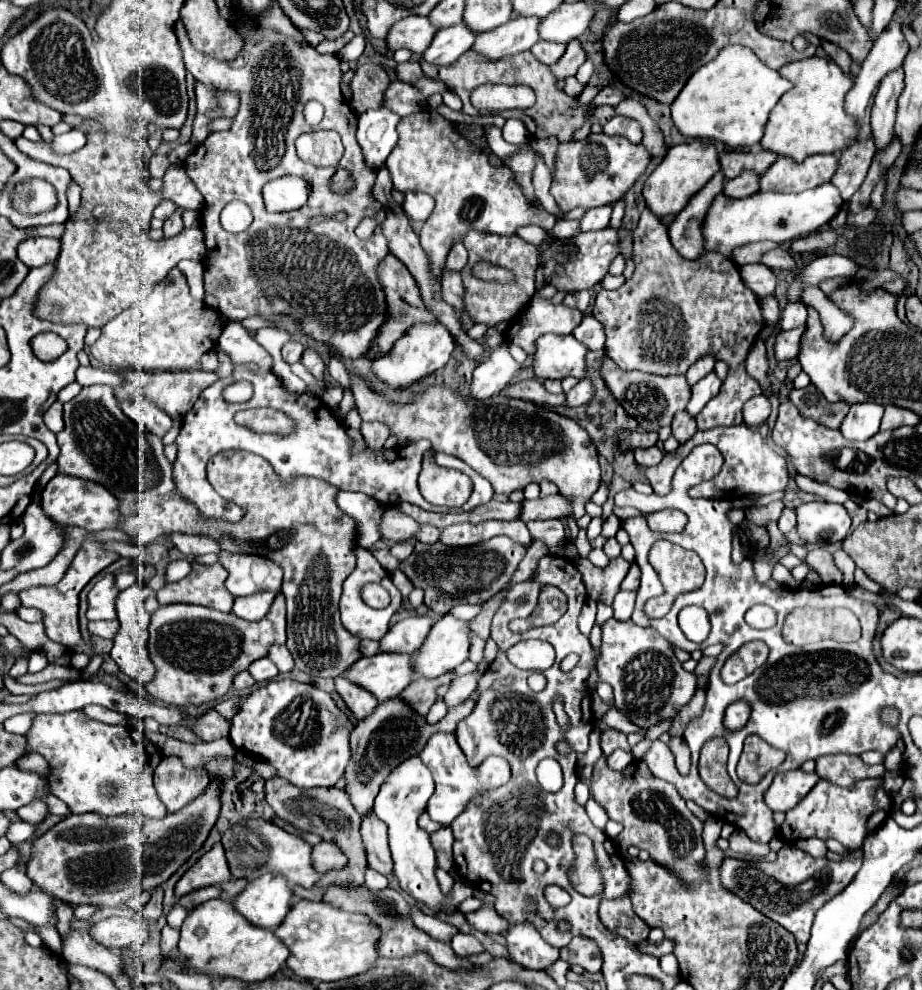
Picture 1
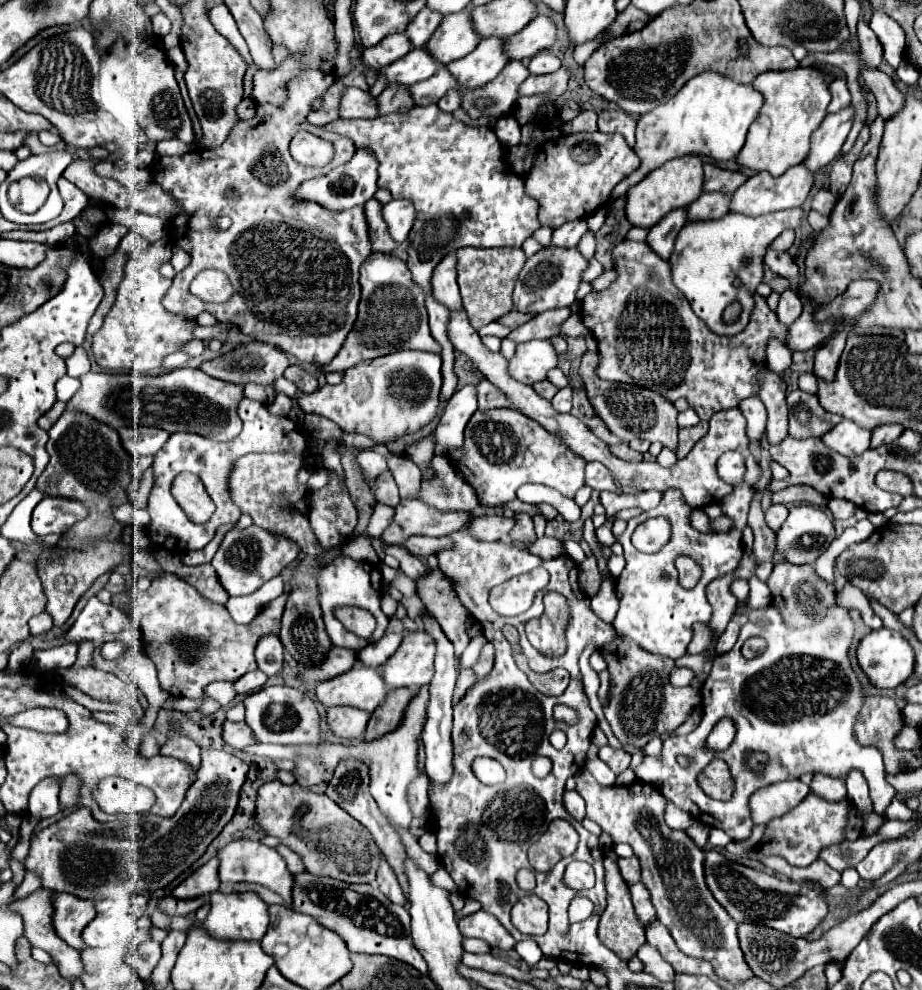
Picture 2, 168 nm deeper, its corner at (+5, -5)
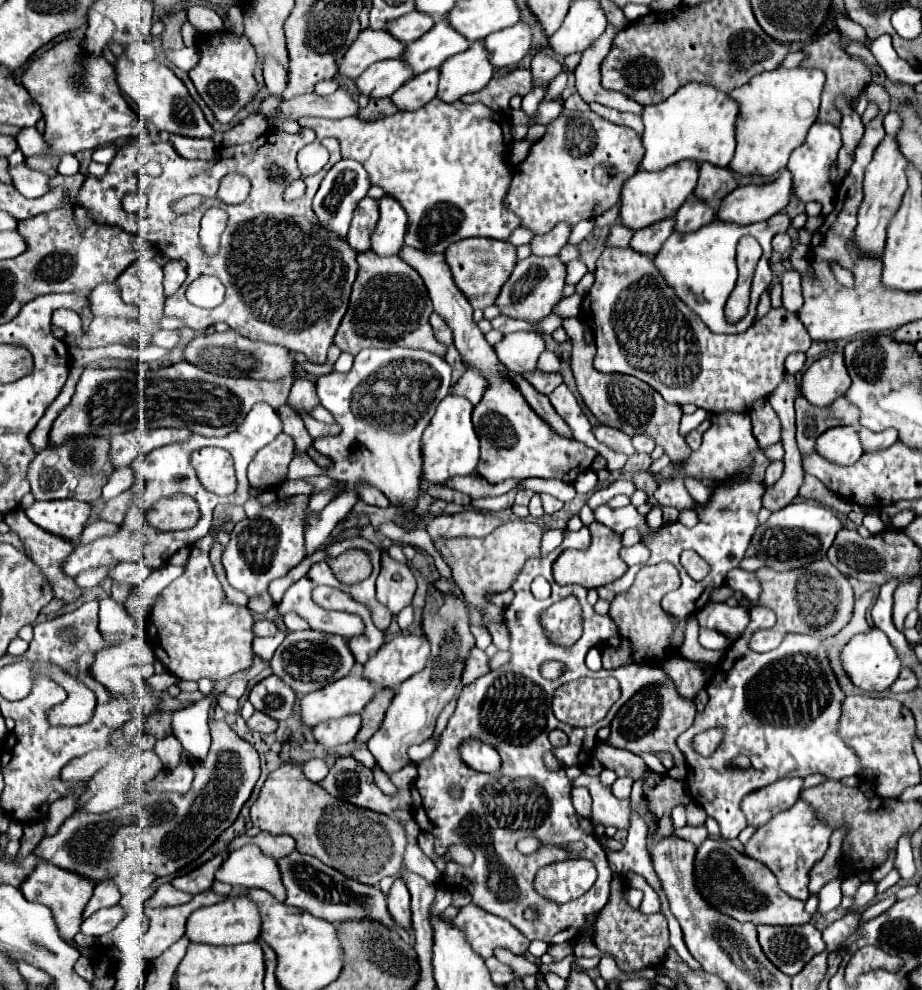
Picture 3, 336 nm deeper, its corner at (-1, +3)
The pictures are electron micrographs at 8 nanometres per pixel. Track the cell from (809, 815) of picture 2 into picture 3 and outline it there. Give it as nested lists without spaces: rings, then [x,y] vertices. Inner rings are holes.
[[[797,801],[791,809],[777,813],[767,825],[759,827],[753,833],[753,837],[745,843],[745,855],[767,865],[771,873],[777,877],[779,889],[785,891],[789,897],[807,901],[809,871],[825,855],[829,847],[829,837],[831,837],[831,827],[819,823],[815,811],[805,801]]]

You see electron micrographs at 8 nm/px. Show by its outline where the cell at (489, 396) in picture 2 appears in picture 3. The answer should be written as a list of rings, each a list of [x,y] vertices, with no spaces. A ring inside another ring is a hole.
[[[465,371],[463,377],[453,385],[451,393],[459,395],[459,397],[465,397],[473,405],[477,405],[481,401],[481,395],[483,395],[483,377],[479,377],[479,373]]]

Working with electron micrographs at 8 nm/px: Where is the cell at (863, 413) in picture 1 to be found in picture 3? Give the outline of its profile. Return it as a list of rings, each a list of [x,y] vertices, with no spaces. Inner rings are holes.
[[[833,427],[825,431],[817,437],[815,451],[835,465],[853,465],[863,455],[857,431],[853,427]]]

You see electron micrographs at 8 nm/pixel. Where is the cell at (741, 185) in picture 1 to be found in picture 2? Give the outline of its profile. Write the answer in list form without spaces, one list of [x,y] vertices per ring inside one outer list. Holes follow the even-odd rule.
[[[701,193],[693,205],[689,205],[689,221],[695,219],[719,219],[729,213],[731,197],[725,193]]]

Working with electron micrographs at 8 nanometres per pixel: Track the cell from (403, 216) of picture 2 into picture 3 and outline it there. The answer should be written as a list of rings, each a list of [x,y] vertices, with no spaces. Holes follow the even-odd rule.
[[[393,197],[379,201],[379,221],[371,235],[371,251],[379,257],[397,255],[403,245],[403,233],[407,231],[407,213]]]

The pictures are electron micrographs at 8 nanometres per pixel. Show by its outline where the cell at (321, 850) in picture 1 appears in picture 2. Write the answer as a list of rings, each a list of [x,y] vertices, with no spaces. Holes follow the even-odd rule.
[[[279,845],[277,851],[279,851],[281,857],[287,861],[287,867],[289,867],[291,873],[303,873],[303,871],[305,871],[305,865],[303,865],[301,857],[299,857],[295,851],[291,851],[291,849],[285,847],[285,845]]]

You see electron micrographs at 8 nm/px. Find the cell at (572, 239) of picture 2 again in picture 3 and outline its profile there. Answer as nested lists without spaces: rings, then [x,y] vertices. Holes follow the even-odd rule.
[[[555,225],[555,229],[551,229],[545,235],[535,235],[531,239],[531,253],[537,257],[545,257],[545,255],[557,255],[561,251],[561,247],[567,243],[571,233],[569,225]]]

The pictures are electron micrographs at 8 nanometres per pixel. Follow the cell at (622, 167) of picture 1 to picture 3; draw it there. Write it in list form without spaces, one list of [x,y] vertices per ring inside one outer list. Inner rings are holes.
[[[563,109],[553,121],[547,123],[545,135],[531,145],[525,161],[517,165],[503,205],[521,219],[521,227],[533,231],[535,235],[551,231],[557,223],[567,223],[573,227],[583,219],[599,217],[601,213],[619,203],[623,183],[639,169],[643,155],[645,149],[641,137],[633,129],[613,125],[607,119],[595,115],[593,111],[583,113]]]

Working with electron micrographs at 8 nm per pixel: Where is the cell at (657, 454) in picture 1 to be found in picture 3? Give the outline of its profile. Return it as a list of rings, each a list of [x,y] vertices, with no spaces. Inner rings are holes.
[[[597,425],[597,427],[593,427],[593,435],[597,437],[597,441],[605,443],[607,447],[611,447],[617,453],[625,453],[625,455],[635,453],[635,449],[631,445],[631,437],[621,433],[619,429],[613,429],[613,427],[607,427],[607,425]]]

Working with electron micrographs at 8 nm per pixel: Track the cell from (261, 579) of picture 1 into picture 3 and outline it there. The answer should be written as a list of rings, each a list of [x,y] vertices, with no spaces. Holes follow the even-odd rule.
[[[307,495],[277,499],[275,503],[263,507],[259,515],[245,517],[243,521],[235,523],[231,531],[231,541],[223,551],[223,567],[231,587],[245,593],[249,599],[257,597],[267,591],[273,579],[287,575],[291,567],[303,561],[303,531],[307,503]]]

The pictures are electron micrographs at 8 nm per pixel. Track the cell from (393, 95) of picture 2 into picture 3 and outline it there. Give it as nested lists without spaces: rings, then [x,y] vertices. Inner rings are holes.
[[[385,97],[385,99],[369,101],[369,105],[365,109],[361,109],[357,117],[363,119],[363,121],[375,121],[375,119],[381,119],[381,117],[387,117],[387,115],[393,115],[393,113],[397,113],[395,105],[391,105],[391,101]]]

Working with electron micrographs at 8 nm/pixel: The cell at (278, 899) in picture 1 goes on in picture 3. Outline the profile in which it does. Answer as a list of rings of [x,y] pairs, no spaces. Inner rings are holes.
[[[233,893],[227,897],[223,903],[213,905],[213,907],[203,907],[197,909],[195,913],[189,915],[187,925],[185,925],[185,937],[191,943],[205,943],[205,945],[239,945],[239,943],[249,943],[255,941],[259,935],[259,909],[255,909],[255,903],[247,901],[245,893]]]

